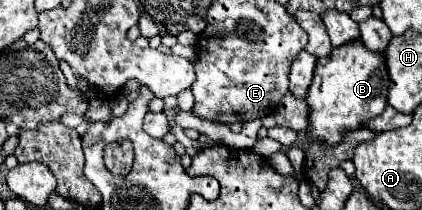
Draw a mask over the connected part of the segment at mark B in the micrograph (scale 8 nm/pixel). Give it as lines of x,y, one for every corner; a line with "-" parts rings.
361,40
335,48
327,58
317,60
315,78
309,86
305,102
309,106
309,130
307,136
313,142
321,142
325,148
335,148
347,132
363,128
363,124
387,106
389,74
381,52
371,52

